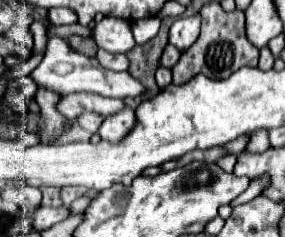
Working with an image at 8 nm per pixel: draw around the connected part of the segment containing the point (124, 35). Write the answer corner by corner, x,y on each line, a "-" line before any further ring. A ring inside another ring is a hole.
102,18
92,28
92,40
112,54
124,54
134,46
130,22
120,18

